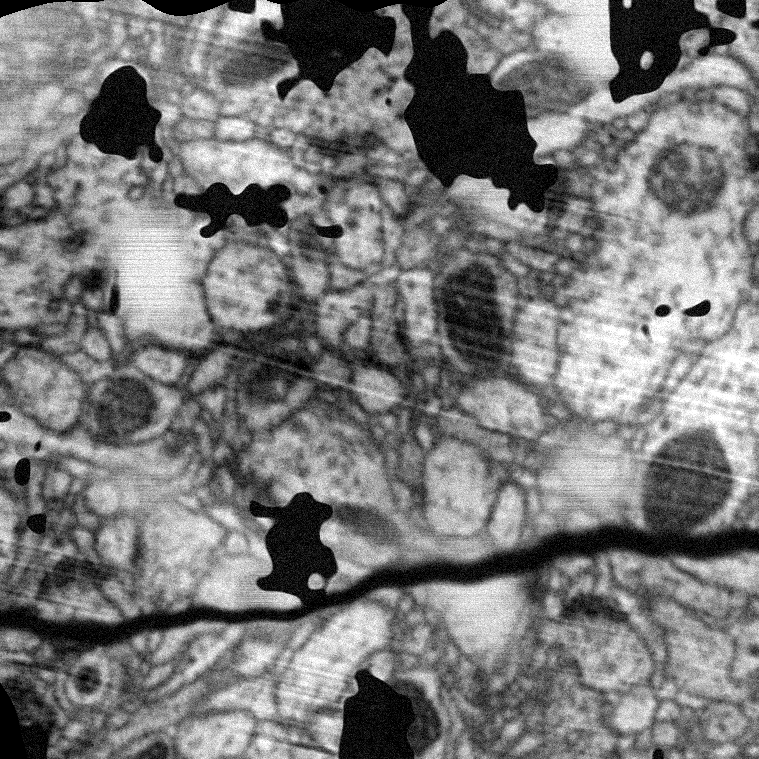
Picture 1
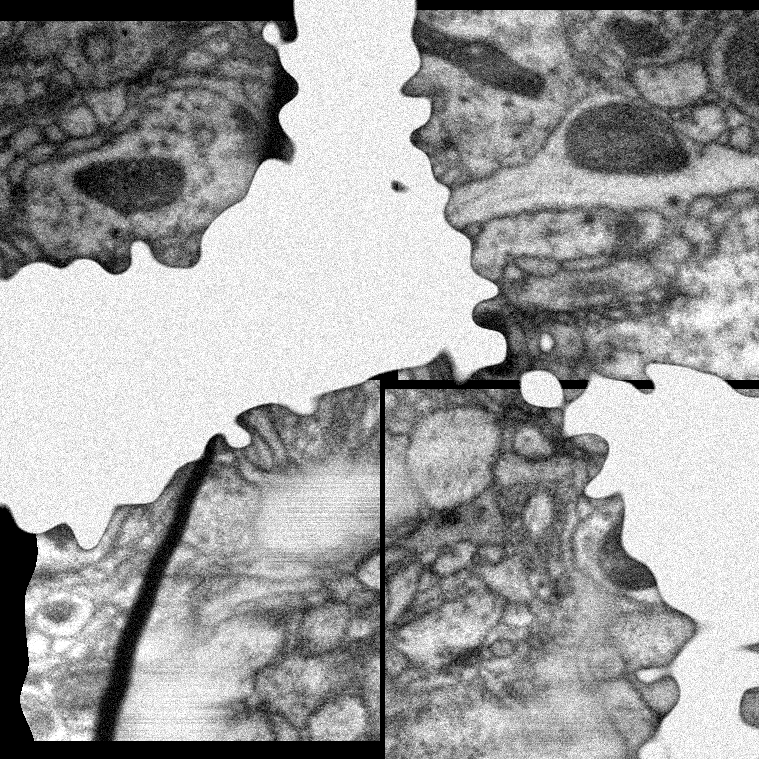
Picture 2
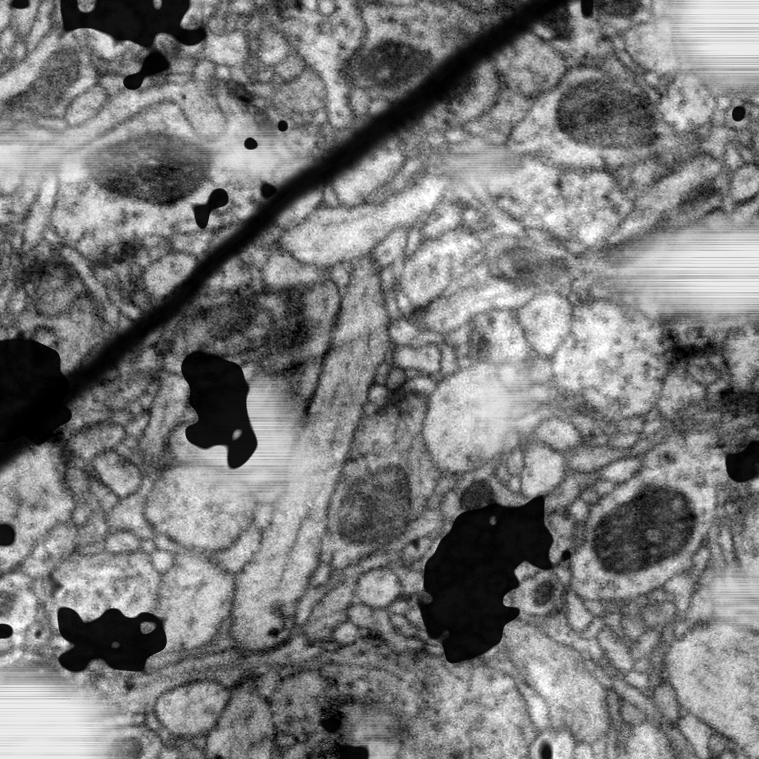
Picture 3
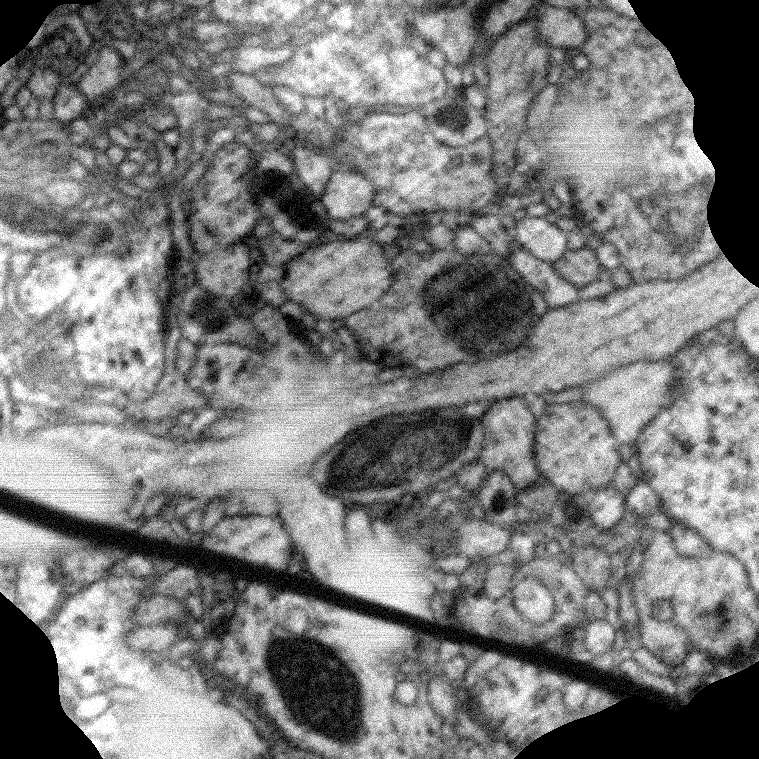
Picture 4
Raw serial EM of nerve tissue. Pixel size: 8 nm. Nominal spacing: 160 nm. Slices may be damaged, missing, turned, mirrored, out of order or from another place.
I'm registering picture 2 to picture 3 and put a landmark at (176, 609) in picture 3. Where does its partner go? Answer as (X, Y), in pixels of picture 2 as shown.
(185, 599)

